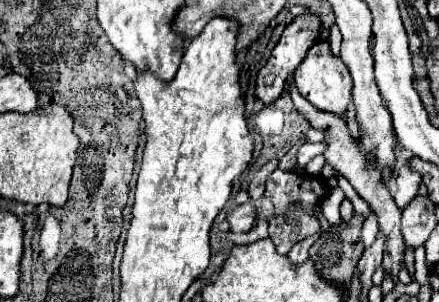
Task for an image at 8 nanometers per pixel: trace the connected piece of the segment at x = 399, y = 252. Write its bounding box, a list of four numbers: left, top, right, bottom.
[286,76,404,284]

